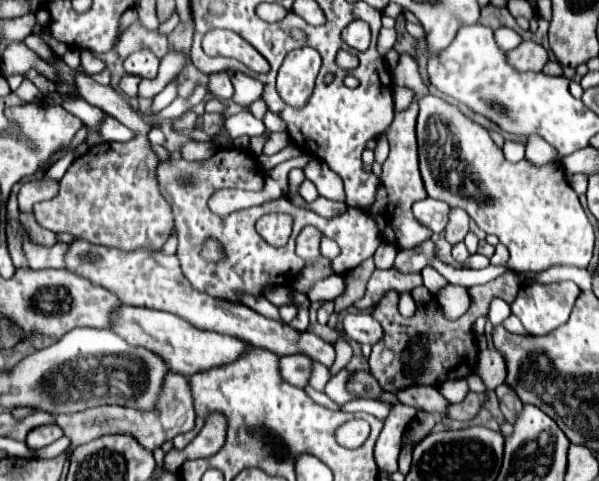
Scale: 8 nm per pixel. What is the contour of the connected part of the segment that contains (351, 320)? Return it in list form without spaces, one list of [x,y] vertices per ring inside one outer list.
[[[349,313],[343,319],[343,333],[347,339],[367,345],[375,345],[383,337],[379,321],[373,319],[369,313]]]

